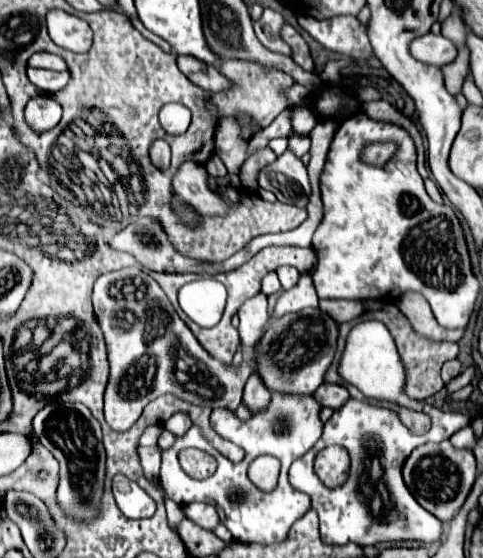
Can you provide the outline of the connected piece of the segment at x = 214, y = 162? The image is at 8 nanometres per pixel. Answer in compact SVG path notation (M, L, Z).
M215 153L207 159L205 169L207 169L207 173L209 173L209 175L213 175L213 177L221 177L221 175L228 174L224 163L219 159L219 157L217 157L217 155L215 155Z

